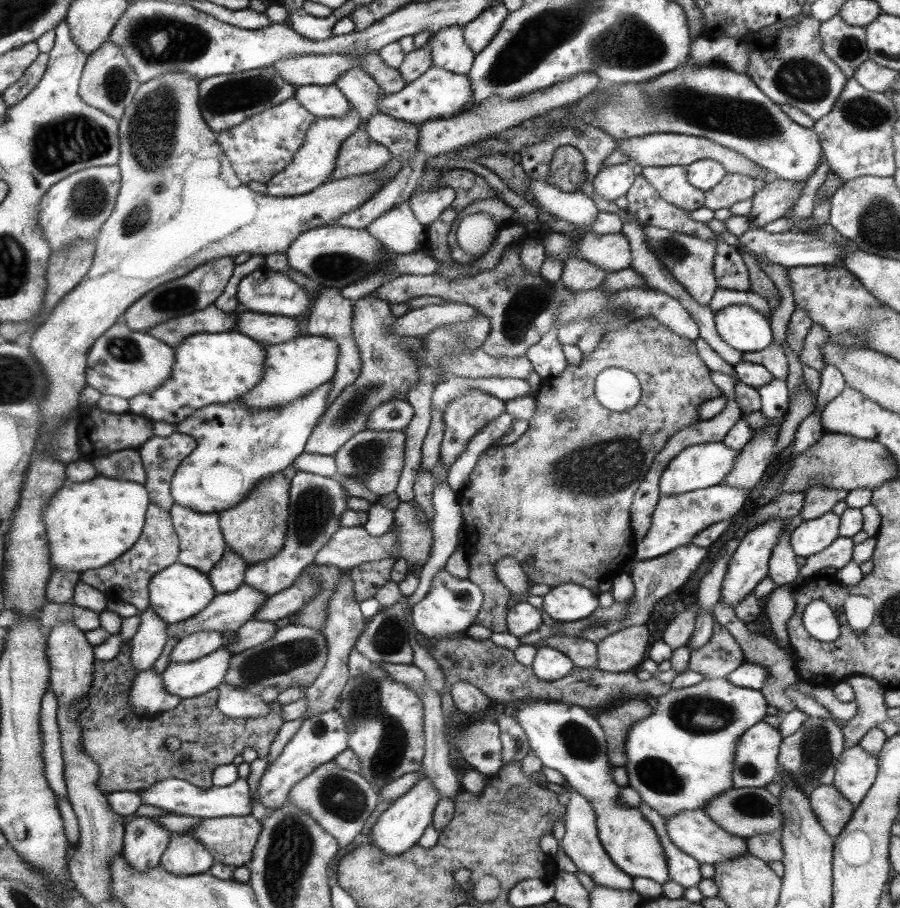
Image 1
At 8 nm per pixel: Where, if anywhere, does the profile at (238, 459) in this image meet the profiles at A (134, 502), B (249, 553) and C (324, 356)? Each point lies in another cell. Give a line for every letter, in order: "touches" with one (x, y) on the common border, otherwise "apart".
A: apart
B: touches (247, 492)
C: touches (282, 403)

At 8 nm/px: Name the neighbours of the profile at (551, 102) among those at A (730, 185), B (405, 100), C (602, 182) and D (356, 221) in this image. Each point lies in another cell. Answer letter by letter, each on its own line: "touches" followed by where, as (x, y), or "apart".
A: apart
B: touches (434, 118)
C: apart
D: touches (417, 143)

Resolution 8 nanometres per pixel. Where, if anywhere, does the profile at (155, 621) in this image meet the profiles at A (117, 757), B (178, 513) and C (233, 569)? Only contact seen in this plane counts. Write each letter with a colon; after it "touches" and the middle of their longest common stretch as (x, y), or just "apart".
A: touches (132, 657)
B: apart
C: apart

